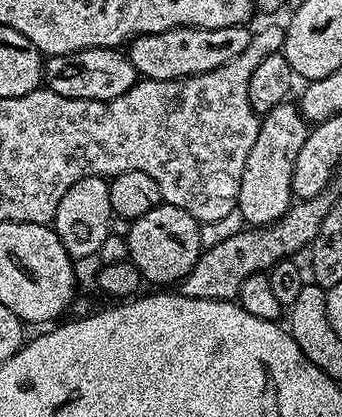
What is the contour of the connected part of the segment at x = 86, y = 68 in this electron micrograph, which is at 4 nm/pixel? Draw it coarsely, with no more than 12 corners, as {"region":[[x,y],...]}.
{"region":[[84,48],[48,57],[43,84],[63,98],[110,100],[137,84],[128,55]]}

